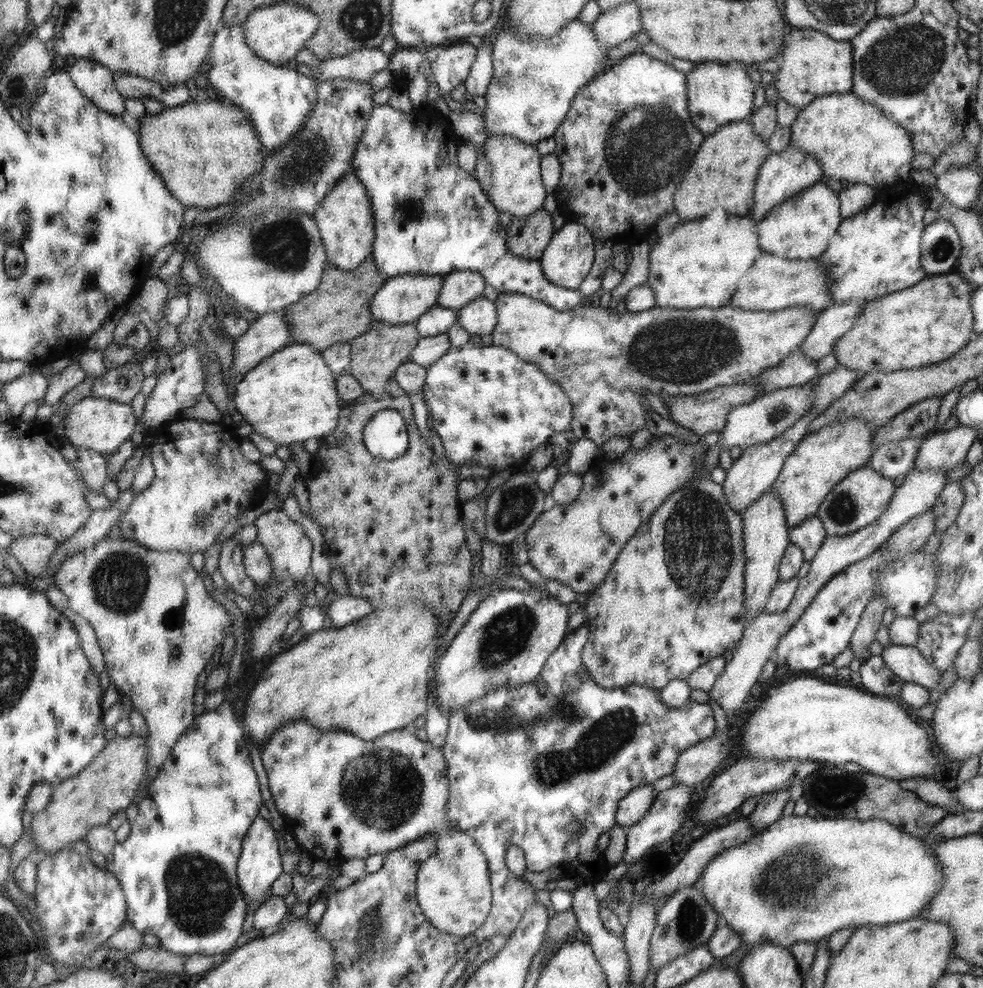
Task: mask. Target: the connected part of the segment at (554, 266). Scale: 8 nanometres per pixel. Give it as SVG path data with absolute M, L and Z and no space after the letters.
M566 222L552 236L552 240L544 250L539 262L543 266L543 272L547 276L548 282L564 287L566 290L576 291L594 264L594 238L592 238L591 232L582 224Z

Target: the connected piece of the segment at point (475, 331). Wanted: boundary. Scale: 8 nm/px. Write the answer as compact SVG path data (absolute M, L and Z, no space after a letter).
M479 296L468 301L466 306L456 311L457 322L470 336L490 335L498 324L498 307L492 299Z

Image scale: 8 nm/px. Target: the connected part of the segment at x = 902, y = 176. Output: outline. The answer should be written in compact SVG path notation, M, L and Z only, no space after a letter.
M851 92L815 98L797 114L796 120L789 127L790 144L801 148L807 154L813 154L819 160L824 182L832 178L840 182L846 180L851 184L867 184L881 193L895 183L909 181L912 175L910 162L916 152L912 148L912 137L908 131L895 124L893 120L888 120L877 106L864 102Z

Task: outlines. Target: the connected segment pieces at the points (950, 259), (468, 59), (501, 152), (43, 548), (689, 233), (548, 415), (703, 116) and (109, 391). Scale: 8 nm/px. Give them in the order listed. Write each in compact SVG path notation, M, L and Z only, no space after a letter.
M936 220L932 224L926 225L921 237L920 250L922 257L920 264L927 275L947 274L948 271L956 264L958 257L961 256L962 244L957 234L957 230L951 222L944 220Z
M462 40L422 50L430 55L431 70L440 94L448 97L454 87L460 86L468 78L477 53L477 43L474 40Z
M490 136L477 149L477 163L473 174L496 210L512 217L530 217L542 208L546 190L540 176L540 156L534 144L527 144L513 136Z
M44 535L22 536L13 540L11 549L25 572L34 578L46 575L58 544L56 539Z
M716 209L706 217L682 222L672 232L662 234L656 244L650 248L647 285L653 288L655 306L670 309L720 308L731 301L740 280L751 272L752 266L764 253L760 246L760 230L764 226L760 221L754 222L750 216L726 214L722 209Z
M467 343L448 350L427 368L420 396L430 408L429 420L441 438L445 458L456 467L475 467L484 473L506 469L517 471L520 464L548 442L554 432L570 430L573 424L573 404L567 392L536 363L528 362L506 347Z
M708 61L697 63L687 72L687 109L690 110L692 122L704 136L715 133L724 124L746 120L752 112L754 90L758 88L754 80L744 72L742 64L737 61L727 63Z
M134 360L128 364L106 370L92 382L91 395L128 404L140 392L145 376L140 364Z

